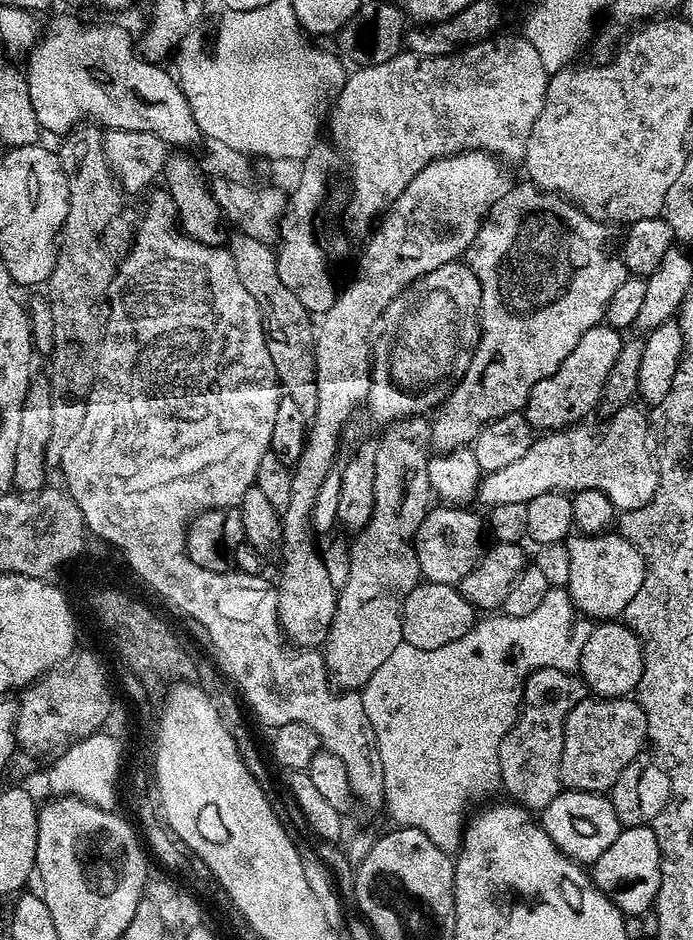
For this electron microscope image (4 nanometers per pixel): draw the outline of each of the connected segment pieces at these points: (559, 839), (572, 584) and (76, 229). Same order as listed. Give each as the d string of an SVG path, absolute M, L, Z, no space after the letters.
M560 791L558 798L554 798L554 802L550 802L550 806L539 813L538 823L560 852L581 866L591 866L602 854L606 854L622 830L611 799L599 792Z
M619 531L601 532L599 536L569 535L570 578L568 596L581 617L596 622L623 617L626 606L644 581L645 562L642 554Z
M84 122L68 132L59 142L60 165L68 183L66 222L60 227L56 261L46 285L46 299L54 314L52 365L46 369L52 383L54 418L50 422L50 446L46 450L49 465L61 463L66 446L82 430L86 402L98 374L98 354L110 318L112 279L117 261L110 258L102 233L120 209L125 207L125 189L121 188L104 149L104 132L95 123Z

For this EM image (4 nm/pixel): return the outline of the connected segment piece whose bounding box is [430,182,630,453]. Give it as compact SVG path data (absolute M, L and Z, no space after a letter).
M531 182L523 183L517 183L494 202L466 253L468 267L480 279L481 338L466 374L431 417L432 443L437 453L469 447L490 422L521 411L534 386L542 378L550 378L566 362L570 350L582 342L582 334L605 319L614 290L630 275L605 221L590 218L563 196L543 192Z

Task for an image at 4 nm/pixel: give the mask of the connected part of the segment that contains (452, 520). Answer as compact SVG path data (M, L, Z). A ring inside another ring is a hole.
M468 506L429 507L426 518L422 518L422 526L418 526L415 542L420 575L425 581L456 586L459 585L462 578L466 578L466 574L470 574L470 570L474 570L474 566L480 560L486 547L486 541L484 541L484 536L486 538L486 520L483 515L480 517L478 513L471 512L472 510Z

